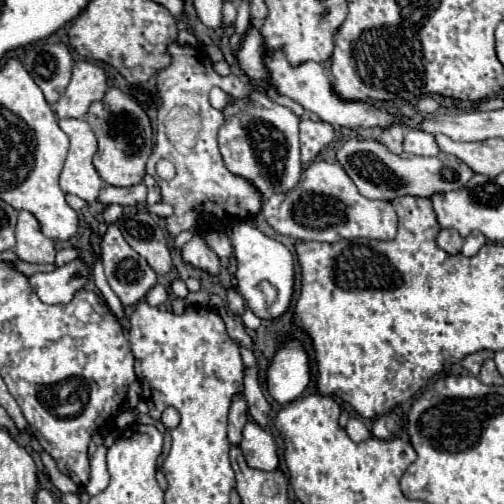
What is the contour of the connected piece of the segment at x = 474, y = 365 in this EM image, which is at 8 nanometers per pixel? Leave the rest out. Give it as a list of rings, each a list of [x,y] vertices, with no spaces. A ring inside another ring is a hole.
[[[480,350],[480,352],[474,352],[474,354],[466,356],[466,358],[462,360],[462,366],[476,376],[478,370],[480,370],[480,366],[482,366],[482,362],[488,360],[488,358],[494,358],[494,352],[492,352],[492,350]]]

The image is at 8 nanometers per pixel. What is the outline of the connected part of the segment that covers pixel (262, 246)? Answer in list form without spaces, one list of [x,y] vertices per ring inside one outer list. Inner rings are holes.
[[[248,220],[236,222],[228,230],[228,236],[234,242],[234,252],[236,252],[236,260],[238,260],[238,270],[236,270],[238,288],[236,290],[248,300],[248,306],[254,310],[256,316],[260,316],[260,318],[280,316],[288,308],[290,298],[292,298],[292,286],[294,286],[294,256],[292,256],[292,252],[282,242],[262,234]],[[264,280],[270,282],[278,290],[278,298],[272,306],[268,306],[264,302],[264,292],[260,290],[260,282],[264,282]]]

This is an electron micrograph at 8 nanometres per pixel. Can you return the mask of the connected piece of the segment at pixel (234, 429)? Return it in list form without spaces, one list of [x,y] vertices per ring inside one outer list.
[[[236,396],[228,414],[228,440],[234,446],[240,446],[242,442],[242,428],[248,422],[248,408],[246,400],[242,396]]]

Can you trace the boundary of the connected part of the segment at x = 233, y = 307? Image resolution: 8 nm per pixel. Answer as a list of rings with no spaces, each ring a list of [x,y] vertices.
[[[234,288],[226,290],[226,306],[236,316],[242,316],[242,312],[244,312],[244,300],[242,300],[242,296]]]

